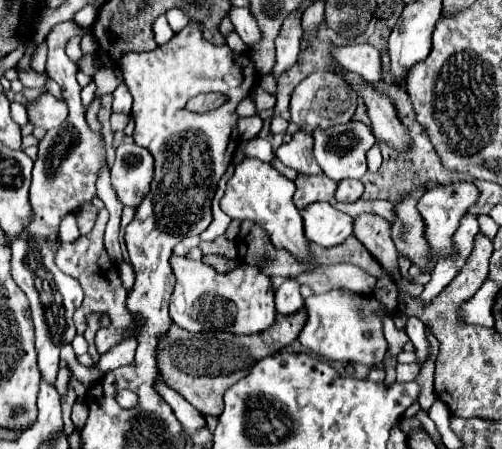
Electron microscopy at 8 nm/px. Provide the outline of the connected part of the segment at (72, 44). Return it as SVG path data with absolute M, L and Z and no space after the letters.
M82 36L71 39L71 41L69 41L69 47L67 47L67 55L69 55L69 59L73 59L73 63L75 63L75 65L77 65L77 63L81 61L81 57L83 57L80 47L81 39Z

